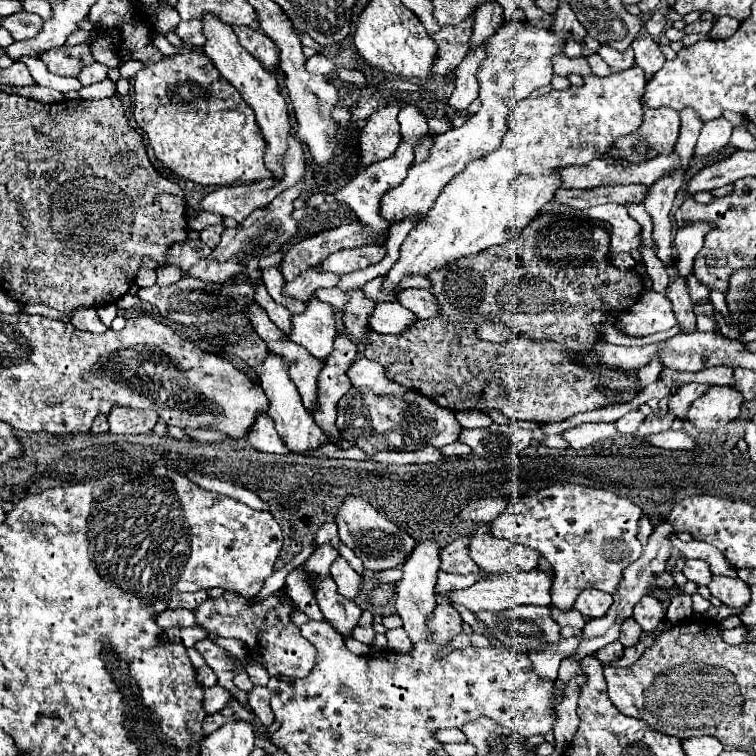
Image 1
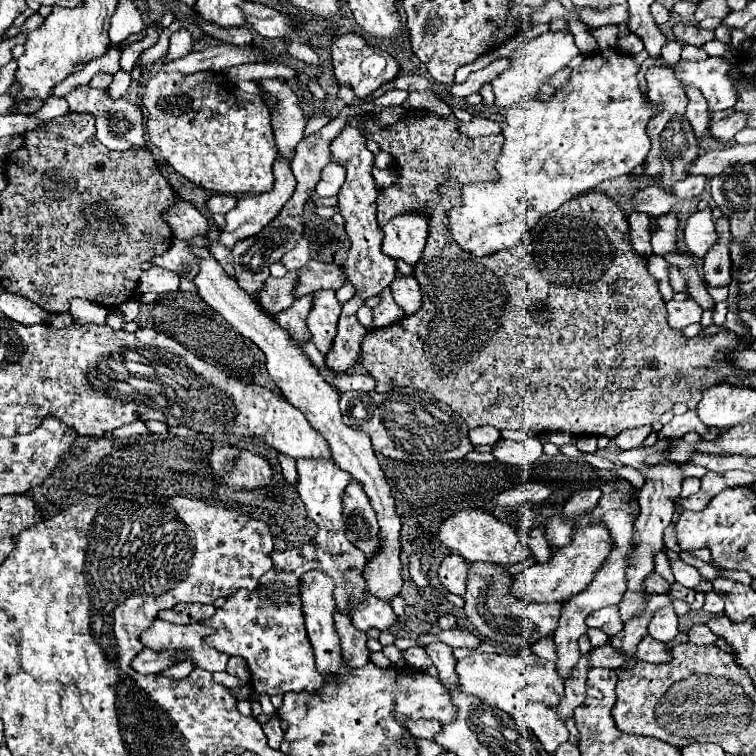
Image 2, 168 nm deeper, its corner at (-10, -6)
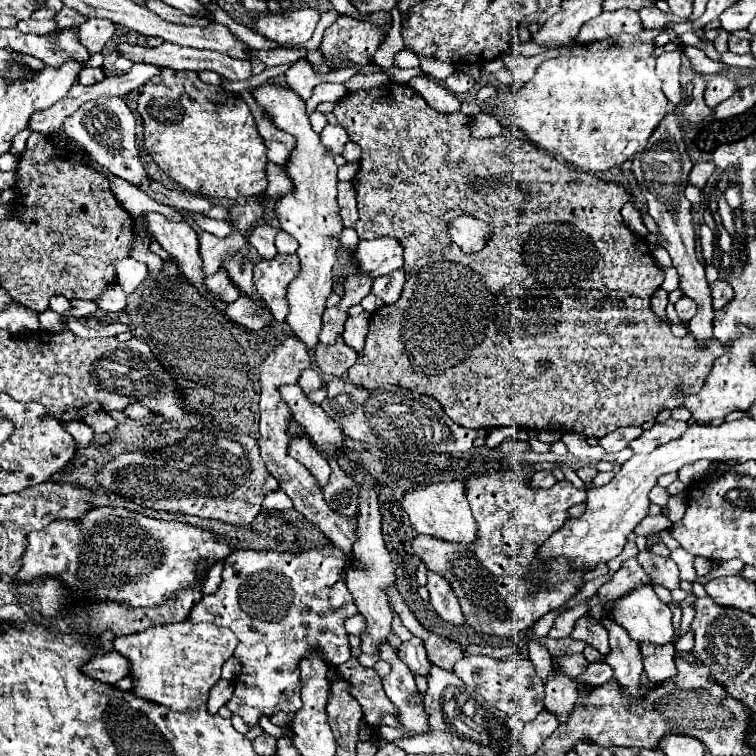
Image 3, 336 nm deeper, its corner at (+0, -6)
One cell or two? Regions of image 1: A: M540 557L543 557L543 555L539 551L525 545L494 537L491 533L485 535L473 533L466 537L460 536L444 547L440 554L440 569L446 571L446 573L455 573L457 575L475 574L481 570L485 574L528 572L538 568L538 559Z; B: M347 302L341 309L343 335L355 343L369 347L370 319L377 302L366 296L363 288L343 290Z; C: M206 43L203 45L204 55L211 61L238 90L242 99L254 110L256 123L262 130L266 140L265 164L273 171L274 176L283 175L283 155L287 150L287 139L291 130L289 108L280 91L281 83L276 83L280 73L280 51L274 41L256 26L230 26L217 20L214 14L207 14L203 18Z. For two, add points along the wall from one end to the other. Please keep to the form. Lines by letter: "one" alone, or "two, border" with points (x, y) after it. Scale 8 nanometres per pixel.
A: two, border (470, 535), (468, 553), (470, 558), (481, 569)
B: one
C: two, border (233, 27), (233, 33), (237, 40), (264, 69), (276, 75)

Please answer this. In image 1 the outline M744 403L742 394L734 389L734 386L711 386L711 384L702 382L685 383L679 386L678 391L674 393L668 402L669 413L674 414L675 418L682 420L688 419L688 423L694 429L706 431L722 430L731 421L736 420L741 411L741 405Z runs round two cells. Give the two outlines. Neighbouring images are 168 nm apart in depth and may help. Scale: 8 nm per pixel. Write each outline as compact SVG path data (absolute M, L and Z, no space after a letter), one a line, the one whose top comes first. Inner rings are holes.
M702 382L685 383L685 385L679 386L678 391L668 402L669 413L674 414L677 420L682 420L687 415L687 411L694 400L704 395L710 386L711 384Z
M710 386L710 389L704 395L698 397L698 399L694 400L692 405L687 411L687 415L685 418L688 419L688 423L692 425L694 429L700 431L706 431L707 429L712 431L722 430L731 421L736 420L741 411L741 405L744 403L744 398L742 398L742 394L734 389L734 386Z

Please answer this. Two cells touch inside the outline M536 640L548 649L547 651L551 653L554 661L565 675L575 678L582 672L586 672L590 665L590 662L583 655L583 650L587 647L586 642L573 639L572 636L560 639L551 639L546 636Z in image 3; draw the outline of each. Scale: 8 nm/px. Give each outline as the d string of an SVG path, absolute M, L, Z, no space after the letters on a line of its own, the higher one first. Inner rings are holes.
M572 636L551 639L550 637L541 637L541 639L536 639L543 646L545 646L548 652L551 653L554 659L562 655L573 655L576 653L583 652L585 647L587 647L586 642L581 642L577 639L573 639Z
M583 652L573 655L562 655L554 659L554 661L563 670L565 675L574 676L574 678L577 675L581 675L582 672L586 672L587 667L590 665L590 662L584 657Z

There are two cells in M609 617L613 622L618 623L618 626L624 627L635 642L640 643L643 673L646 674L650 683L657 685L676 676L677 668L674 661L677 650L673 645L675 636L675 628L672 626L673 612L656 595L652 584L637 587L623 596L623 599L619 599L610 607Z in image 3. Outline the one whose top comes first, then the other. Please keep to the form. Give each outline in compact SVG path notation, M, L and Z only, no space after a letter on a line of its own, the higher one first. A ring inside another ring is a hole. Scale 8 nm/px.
M652 584L637 587L634 591L629 592L619 599L610 607L609 617L618 626L624 627L627 634L637 643L653 643L653 645L666 645L673 642L675 628L672 626L673 612L670 607L661 601L656 595Z
M673 642L666 645L653 645L653 643L640 643L643 662L643 673L653 685L667 682L677 674L675 667L675 654L677 653Z

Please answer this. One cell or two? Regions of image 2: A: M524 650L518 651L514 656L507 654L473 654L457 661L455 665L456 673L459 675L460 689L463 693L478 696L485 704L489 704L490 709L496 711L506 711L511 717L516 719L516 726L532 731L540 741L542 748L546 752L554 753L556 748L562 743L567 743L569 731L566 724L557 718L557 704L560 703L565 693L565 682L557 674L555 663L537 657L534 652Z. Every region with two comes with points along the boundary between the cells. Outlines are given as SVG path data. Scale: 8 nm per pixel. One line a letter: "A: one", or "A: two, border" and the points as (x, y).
A: one

